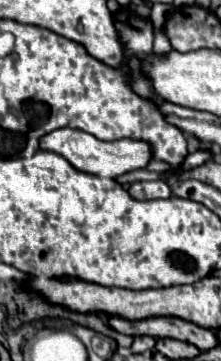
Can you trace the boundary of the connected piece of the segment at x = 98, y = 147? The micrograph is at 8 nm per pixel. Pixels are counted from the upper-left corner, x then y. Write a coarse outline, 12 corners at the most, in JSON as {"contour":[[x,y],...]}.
{"contour":[[62,127],[40,139],[78,171],[116,179],[146,167],[142,139],[100,141]]}

